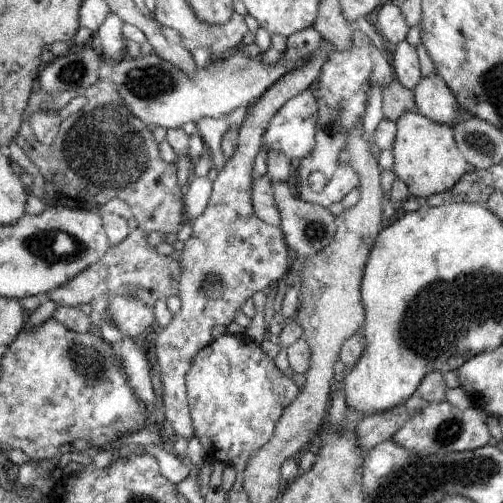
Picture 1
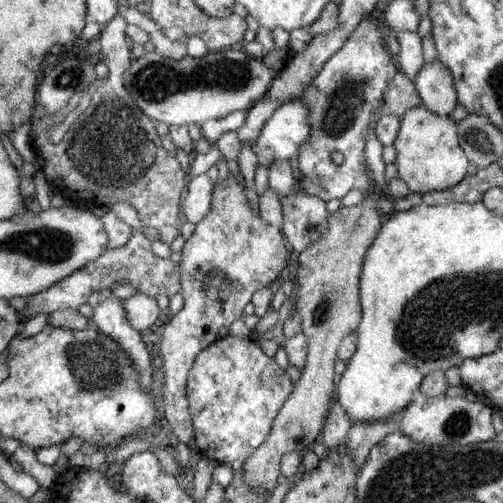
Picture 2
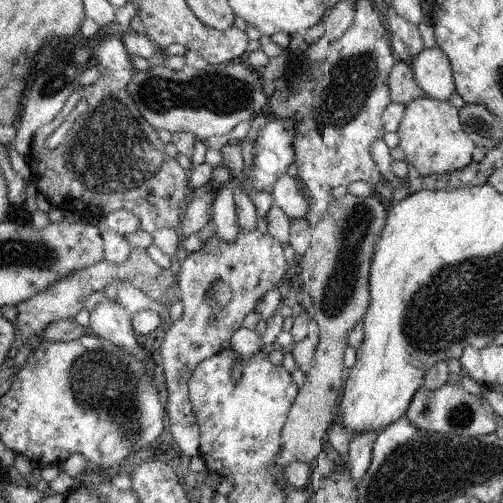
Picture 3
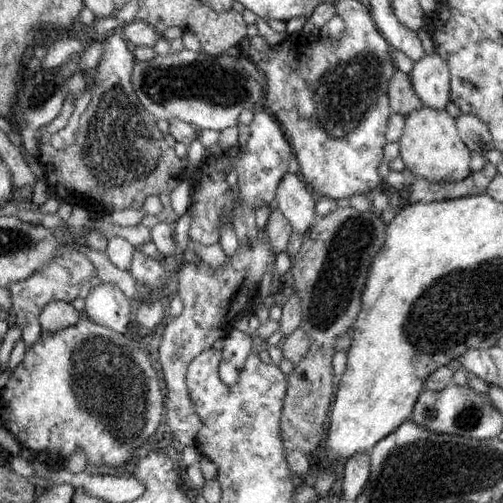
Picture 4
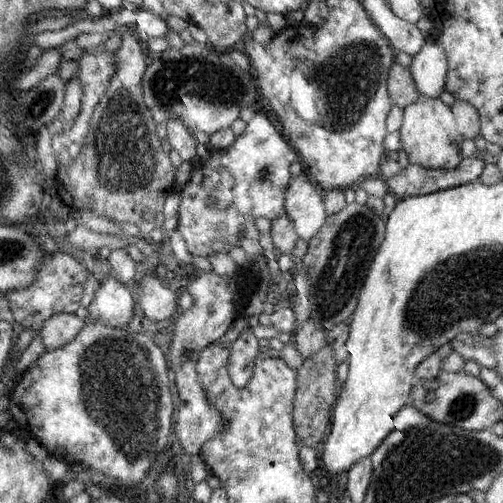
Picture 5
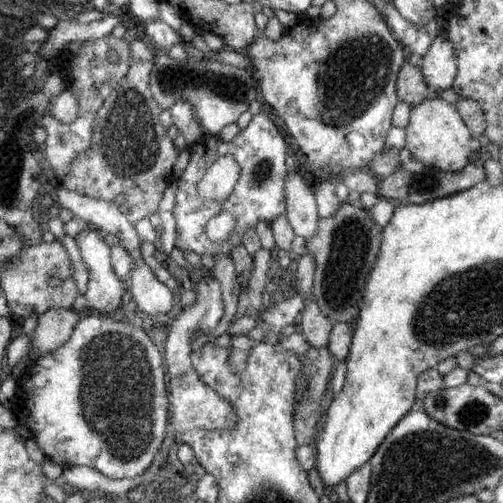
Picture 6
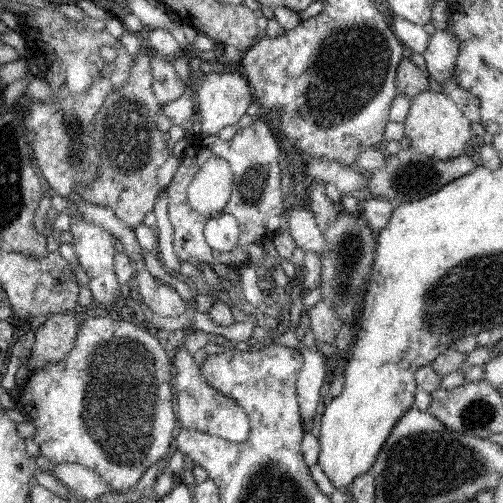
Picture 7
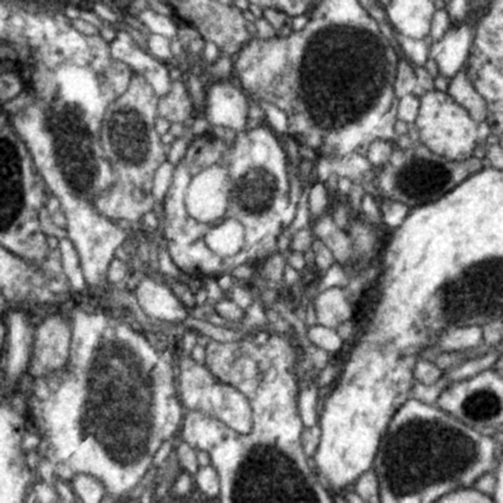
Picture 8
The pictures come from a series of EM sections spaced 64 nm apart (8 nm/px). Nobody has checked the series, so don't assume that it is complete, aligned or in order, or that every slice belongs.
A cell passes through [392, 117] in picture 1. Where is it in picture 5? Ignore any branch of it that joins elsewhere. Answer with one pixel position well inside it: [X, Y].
[404, 93]

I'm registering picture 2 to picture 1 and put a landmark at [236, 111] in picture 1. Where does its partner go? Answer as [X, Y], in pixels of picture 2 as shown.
[235, 109]

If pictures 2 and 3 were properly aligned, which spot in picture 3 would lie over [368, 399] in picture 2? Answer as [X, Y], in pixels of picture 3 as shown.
[372, 394]

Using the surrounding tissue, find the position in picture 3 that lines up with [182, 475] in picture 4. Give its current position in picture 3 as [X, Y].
[186, 487]

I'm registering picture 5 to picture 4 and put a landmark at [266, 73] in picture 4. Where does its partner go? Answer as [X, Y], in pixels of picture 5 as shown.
[265, 70]

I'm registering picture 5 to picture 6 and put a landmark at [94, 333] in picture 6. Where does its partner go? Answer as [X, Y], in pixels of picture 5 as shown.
[99, 337]

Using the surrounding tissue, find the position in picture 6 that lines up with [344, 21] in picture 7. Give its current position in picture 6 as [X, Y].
[345, 22]

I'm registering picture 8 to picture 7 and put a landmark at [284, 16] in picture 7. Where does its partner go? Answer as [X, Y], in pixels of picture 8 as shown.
[276, 22]

